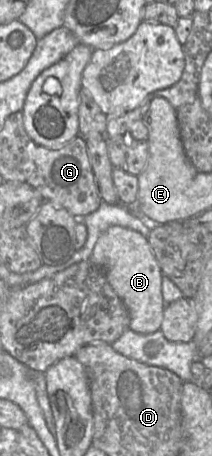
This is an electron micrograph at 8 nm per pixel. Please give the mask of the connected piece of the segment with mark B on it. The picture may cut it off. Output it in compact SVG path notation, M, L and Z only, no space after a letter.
M110 226L100 235L89 260L104 270L107 281L125 304L131 330L140 334L152 334L160 330L165 309L163 274L147 238L132 229Z

